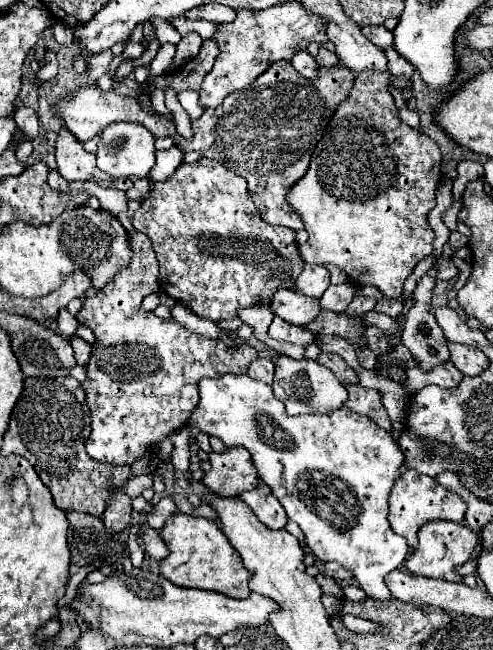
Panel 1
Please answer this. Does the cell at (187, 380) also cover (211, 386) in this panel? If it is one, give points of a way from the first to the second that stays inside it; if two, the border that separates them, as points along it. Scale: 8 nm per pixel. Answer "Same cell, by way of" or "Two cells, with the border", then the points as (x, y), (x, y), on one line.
Two cells, with the border (188, 423), (189, 415), (191, 415), (196, 404), (199, 402), (198, 384), (203, 377), (218, 377), (225, 373), (246, 374)

